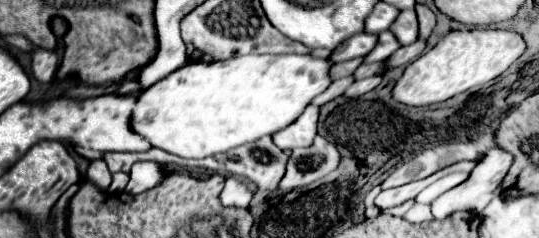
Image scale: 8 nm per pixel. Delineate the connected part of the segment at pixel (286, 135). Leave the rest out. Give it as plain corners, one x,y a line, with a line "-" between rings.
307,106
303,110
303,116
295,120
295,124
289,124
287,128
273,134
275,146
281,150
293,150
301,146
309,146
317,134
317,118
319,118
319,106

